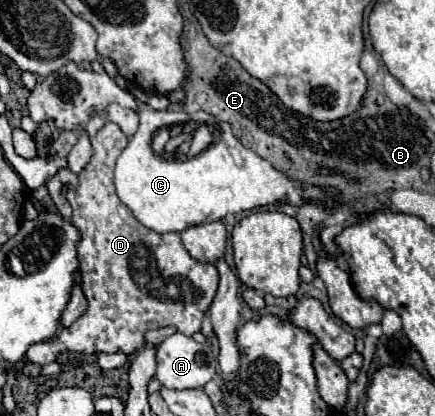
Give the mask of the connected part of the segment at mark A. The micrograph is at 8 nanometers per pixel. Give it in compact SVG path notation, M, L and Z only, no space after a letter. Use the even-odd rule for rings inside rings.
M174 333L174 335L166 337L158 345L158 371L156 371L156 379L164 387L176 389L176 391L196 389L196 387L204 387L214 377L216 377L216 359L214 359L212 349L206 343L198 343L192 337L186 337L182 333Z

